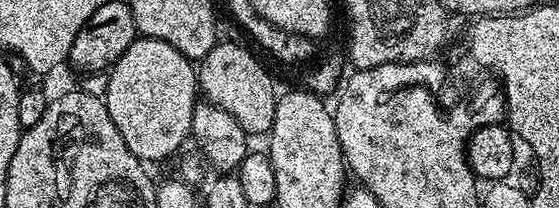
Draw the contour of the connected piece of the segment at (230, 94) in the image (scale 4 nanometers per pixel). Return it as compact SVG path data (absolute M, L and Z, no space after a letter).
M225 40L214 44L212 50L208 50L208 54L197 65L199 93L209 103L230 109L236 122L240 122L247 134L269 133L278 105L274 80L270 77L269 70L244 45Z

